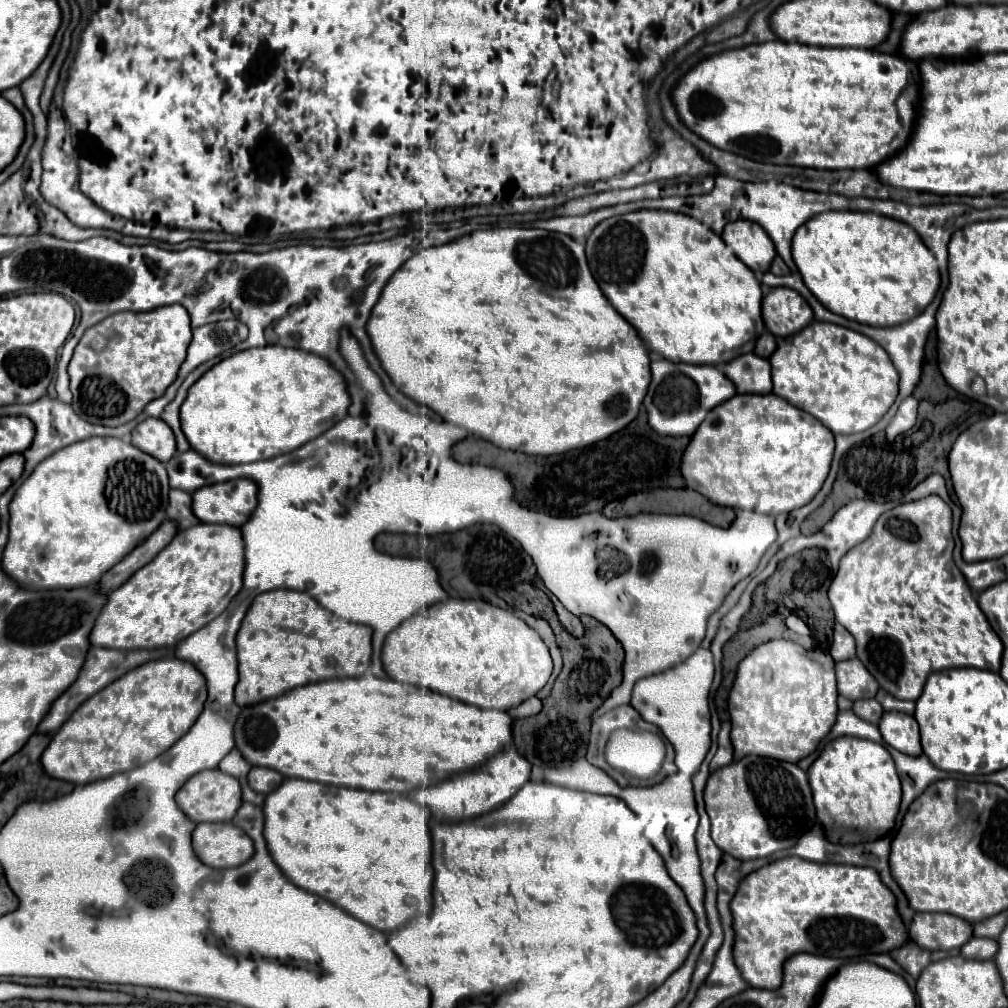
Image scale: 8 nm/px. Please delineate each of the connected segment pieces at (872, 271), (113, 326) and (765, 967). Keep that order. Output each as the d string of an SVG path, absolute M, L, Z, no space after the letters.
M824 211L806 221L792 239L792 255L806 287L832 313L868 325L896 325L918 317L936 297L940 271L932 251L906 223L872 211Z
M166 305L154 311L122 311L88 327L70 361L72 409L88 421L118 427L136 419L144 407L162 397L178 375L192 341L190 315L182 305Z
M800 857L778 859L750 873L740 883L730 907L736 929L736 965L748 985L760 989L778 989L782 985L782 967L786 959L796 953L850 959L872 953L890 953L910 941L908 927L898 913L898 901L894 893L882 883L878 871L870 867L814 863Z

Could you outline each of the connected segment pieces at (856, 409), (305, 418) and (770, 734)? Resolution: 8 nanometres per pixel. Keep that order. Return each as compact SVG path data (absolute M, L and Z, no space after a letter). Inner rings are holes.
M812 321L800 333L780 339L776 353L770 357L770 365L772 365L774 393L790 401L798 409L820 419L834 435L862 433L870 429L886 415L886 411L892 407L898 395L900 377L896 373L896 367L892 367L888 353L880 345L876 345L876 341L872 341L870 337L834 323Z
M266 345L238 351L202 375L188 391L180 421L192 449L214 463L238 465L298 449L342 421L348 407L346 381L324 357Z
M784 639L758 645L740 661L728 699L734 759L760 755L798 763L818 747L836 723L836 699L836 673L830 653L808 651Z

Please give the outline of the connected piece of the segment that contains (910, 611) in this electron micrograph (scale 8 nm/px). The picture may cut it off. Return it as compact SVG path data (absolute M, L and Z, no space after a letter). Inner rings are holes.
M930 495L886 511L874 525L872 535L850 549L828 589L836 621L856 639L858 659L876 677L882 689L896 699L916 701L930 673L954 667L976 667L998 671L1002 661L1002 641L990 627L986 615L978 607L964 575L954 565L952 511L938 497Z

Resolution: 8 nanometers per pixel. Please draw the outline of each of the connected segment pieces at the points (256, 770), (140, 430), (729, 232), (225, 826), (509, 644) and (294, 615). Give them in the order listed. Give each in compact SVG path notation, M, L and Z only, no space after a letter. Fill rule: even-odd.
M252 767L252 771L248 773L250 787L258 793L264 793L264 795L276 791L282 781L284 781L284 775L280 775L274 769L266 769L266 767Z
M144 419L132 431L132 445L166 463L176 453L176 439L162 419Z
M738 219L728 223L722 231L722 239L752 271L770 269L770 263L776 257L776 247L768 233L754 221Z
M200 823L192 843L198 859L214 869L238 867L254 855L254 841L232 823Z
M446 599L428 609L420 609L386 637L382 663L388 677L394 681L426 687L480 709L498 711L508 711L528 697L534 697L552 675L552 657L548 647L532 627L528 627L512 611L474 599Z
M276 589L260 593L236 635L238 673L236 705L254 705L284 695L284 691L342 677L362 677L372 661L372 629L340 619L322 609L308 593ZM334 659L334 665L328 661Z

